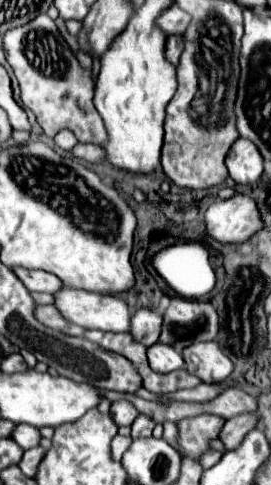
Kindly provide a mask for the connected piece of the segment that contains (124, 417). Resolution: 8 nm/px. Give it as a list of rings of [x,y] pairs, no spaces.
[[[114,401],[110,407],[110,417],[112,421],[122,427],[122,425],[132,425],[132,421],[138,417],[138,411],[132,403],[128,401]]]

